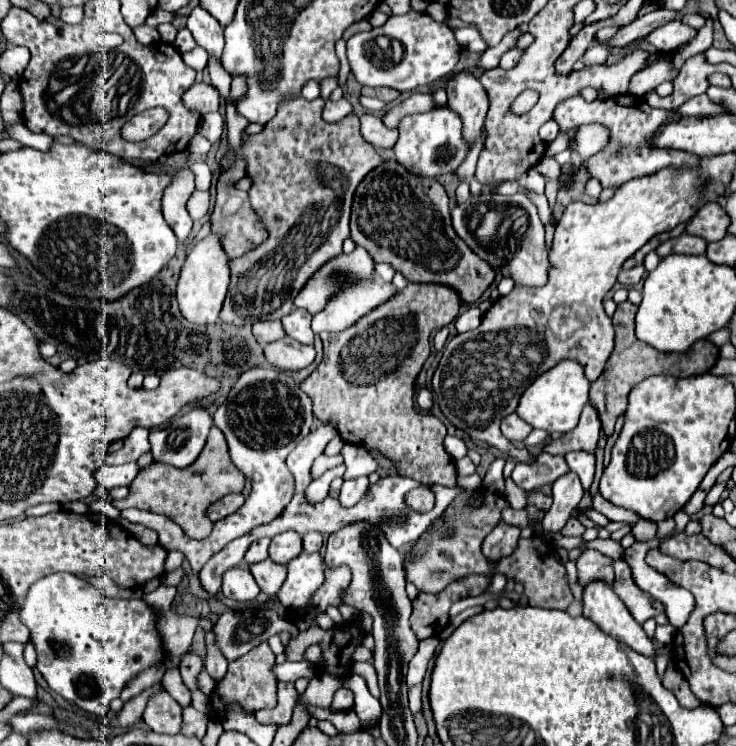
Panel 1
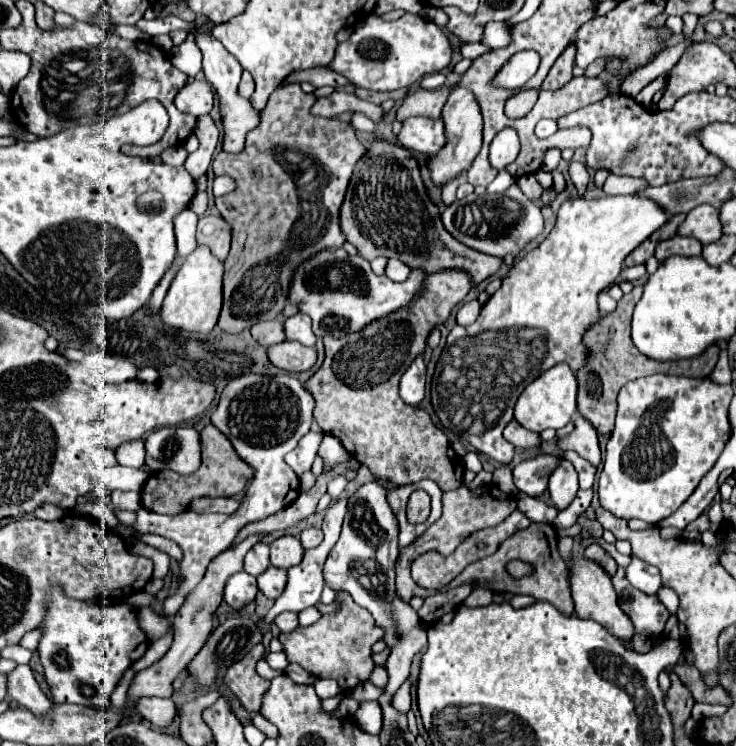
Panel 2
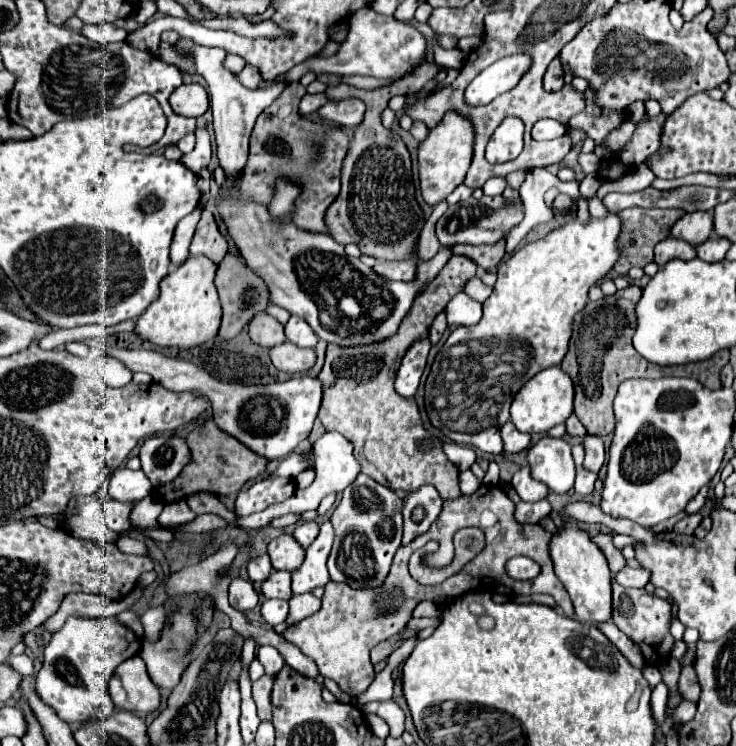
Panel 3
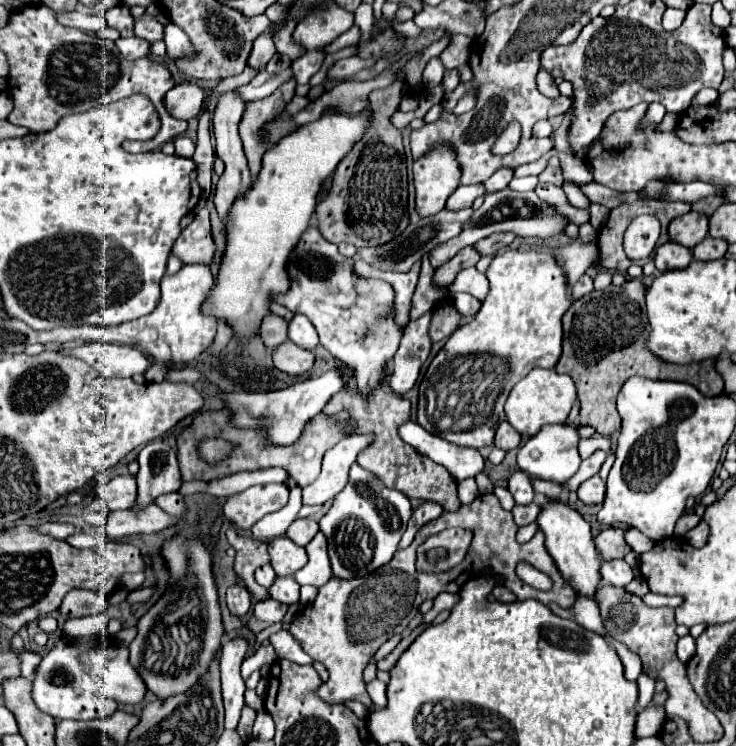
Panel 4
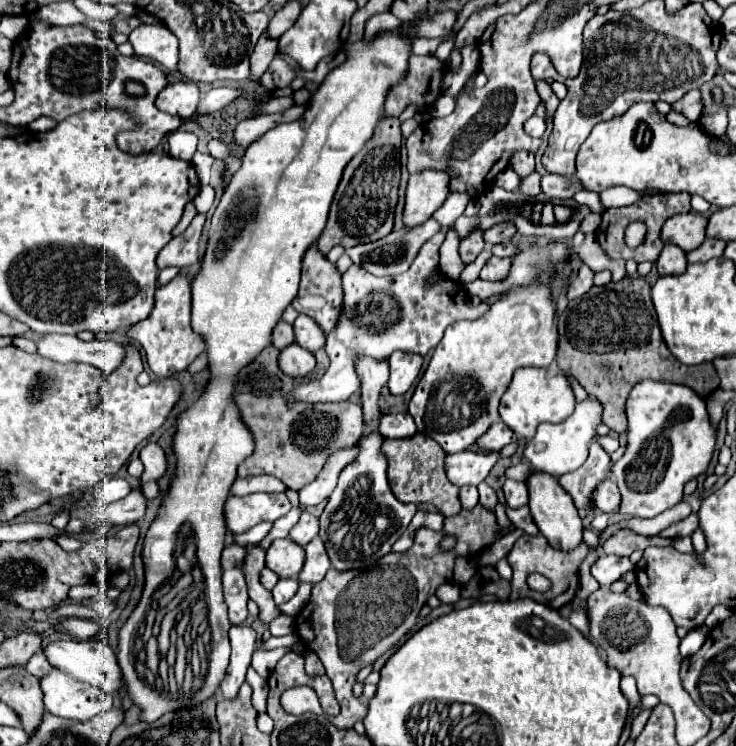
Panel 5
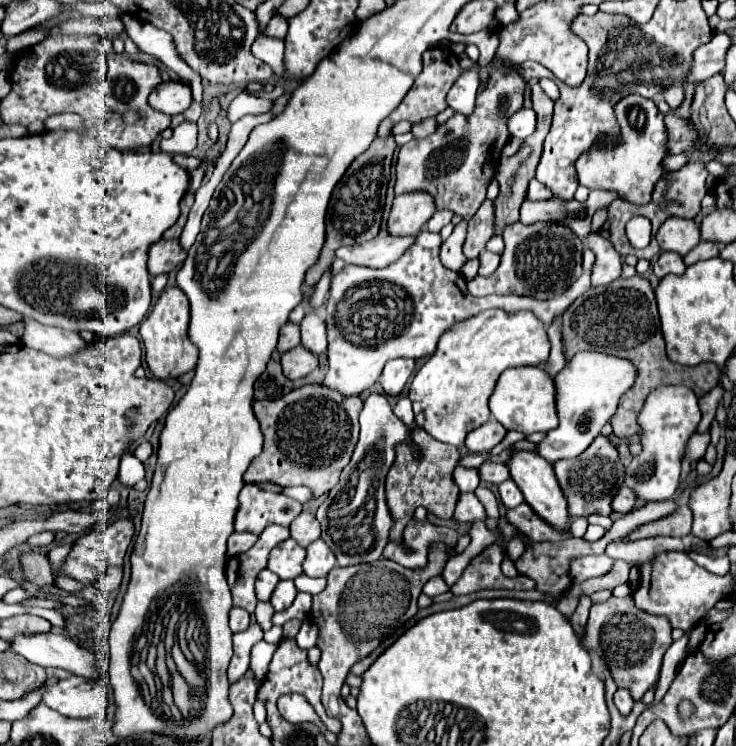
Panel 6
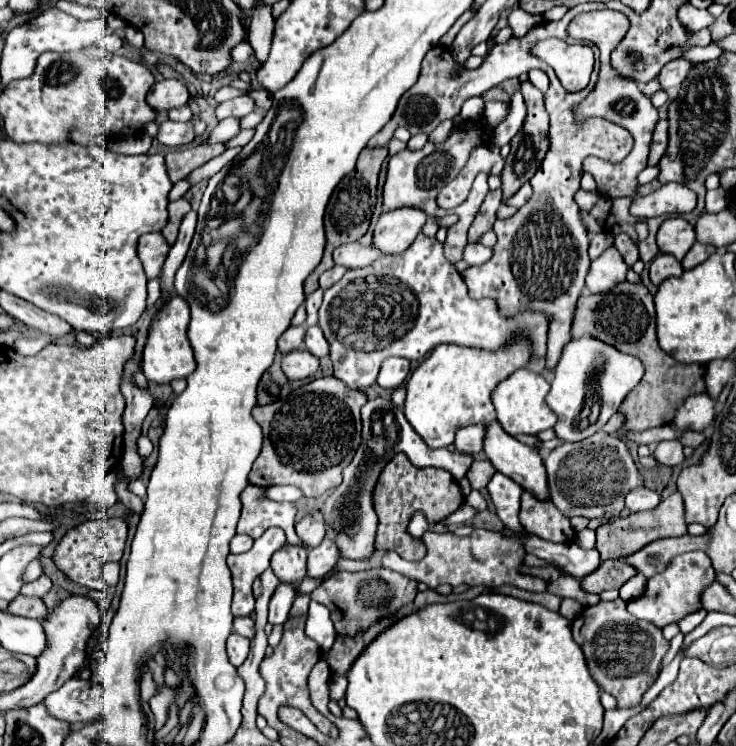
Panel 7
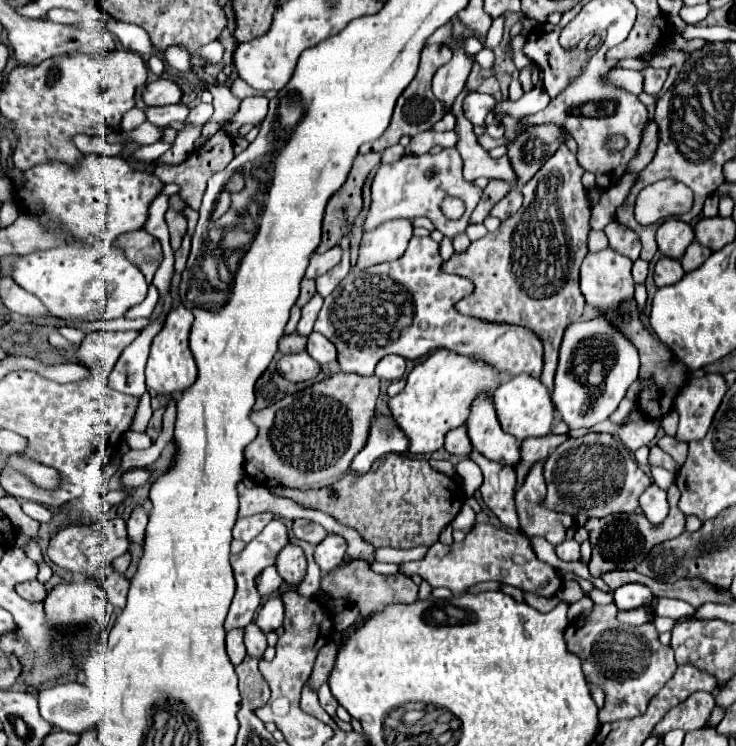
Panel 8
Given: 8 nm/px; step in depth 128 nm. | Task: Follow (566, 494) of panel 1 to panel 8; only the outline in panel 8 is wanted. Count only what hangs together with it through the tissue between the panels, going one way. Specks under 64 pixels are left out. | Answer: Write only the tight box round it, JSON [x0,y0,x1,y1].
[552,316,640,430]

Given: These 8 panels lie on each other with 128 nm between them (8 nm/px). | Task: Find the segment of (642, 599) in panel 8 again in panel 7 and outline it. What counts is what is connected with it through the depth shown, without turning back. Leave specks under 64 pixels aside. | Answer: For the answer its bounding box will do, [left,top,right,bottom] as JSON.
[620,574,646,602]

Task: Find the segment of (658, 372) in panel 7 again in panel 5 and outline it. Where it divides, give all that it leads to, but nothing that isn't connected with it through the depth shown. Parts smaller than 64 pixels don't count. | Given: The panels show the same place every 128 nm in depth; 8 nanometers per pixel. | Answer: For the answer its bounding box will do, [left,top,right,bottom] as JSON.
[556,276,720,434]

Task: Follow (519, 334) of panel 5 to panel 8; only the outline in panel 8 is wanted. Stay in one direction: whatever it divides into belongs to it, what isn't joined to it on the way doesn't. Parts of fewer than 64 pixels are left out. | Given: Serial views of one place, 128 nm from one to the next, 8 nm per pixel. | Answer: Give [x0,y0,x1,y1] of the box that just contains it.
[388,350,500,454]

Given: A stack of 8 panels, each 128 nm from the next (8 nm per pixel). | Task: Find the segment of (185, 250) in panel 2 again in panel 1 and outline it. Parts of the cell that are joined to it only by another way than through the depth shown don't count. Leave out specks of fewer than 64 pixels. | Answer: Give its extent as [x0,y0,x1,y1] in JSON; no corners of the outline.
[158,150,195,242]

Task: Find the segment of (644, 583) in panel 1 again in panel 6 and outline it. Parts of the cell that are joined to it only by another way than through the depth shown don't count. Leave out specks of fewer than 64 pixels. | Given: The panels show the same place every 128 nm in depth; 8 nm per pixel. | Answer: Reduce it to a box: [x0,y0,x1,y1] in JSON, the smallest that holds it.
[570,554,614,582]

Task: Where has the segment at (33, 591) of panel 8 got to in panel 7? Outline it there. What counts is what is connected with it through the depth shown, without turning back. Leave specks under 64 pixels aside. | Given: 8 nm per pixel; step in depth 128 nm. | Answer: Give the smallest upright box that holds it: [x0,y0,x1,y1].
[8,594,48,620]

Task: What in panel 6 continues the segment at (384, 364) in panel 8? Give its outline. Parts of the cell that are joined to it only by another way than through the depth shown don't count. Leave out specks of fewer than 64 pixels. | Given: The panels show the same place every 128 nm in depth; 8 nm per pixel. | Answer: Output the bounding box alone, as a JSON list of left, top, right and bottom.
[380,358,414,396]

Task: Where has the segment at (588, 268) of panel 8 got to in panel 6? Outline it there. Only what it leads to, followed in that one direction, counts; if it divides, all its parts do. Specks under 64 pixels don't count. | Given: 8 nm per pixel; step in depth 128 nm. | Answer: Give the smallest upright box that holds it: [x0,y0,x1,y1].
[588,234,622,286]

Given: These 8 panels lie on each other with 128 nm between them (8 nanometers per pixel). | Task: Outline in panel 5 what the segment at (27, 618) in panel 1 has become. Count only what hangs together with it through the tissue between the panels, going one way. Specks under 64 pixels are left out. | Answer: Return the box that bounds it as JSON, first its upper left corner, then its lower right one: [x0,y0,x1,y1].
[40,670,112,720]

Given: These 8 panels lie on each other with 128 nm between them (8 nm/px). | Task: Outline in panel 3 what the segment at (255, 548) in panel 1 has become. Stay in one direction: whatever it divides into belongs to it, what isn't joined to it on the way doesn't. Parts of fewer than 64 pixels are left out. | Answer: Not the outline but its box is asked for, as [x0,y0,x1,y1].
[248,554,272,582]

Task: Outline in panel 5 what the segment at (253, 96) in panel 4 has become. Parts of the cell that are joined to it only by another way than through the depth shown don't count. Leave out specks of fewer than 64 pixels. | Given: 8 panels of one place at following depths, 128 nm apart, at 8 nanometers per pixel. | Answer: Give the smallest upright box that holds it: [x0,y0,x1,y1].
[196,86,244,116]

